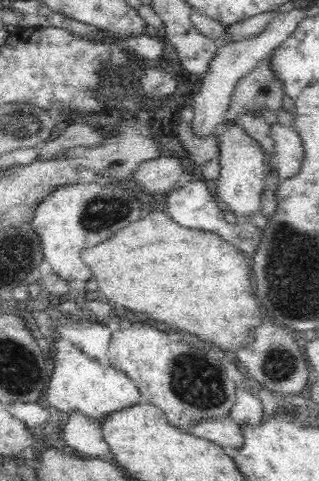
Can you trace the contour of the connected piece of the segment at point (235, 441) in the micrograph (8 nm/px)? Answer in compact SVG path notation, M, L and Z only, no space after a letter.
M230 415L195 422L189 432L197 437L210 440L225 449L232 450L243 446L241 427L234 422Z

